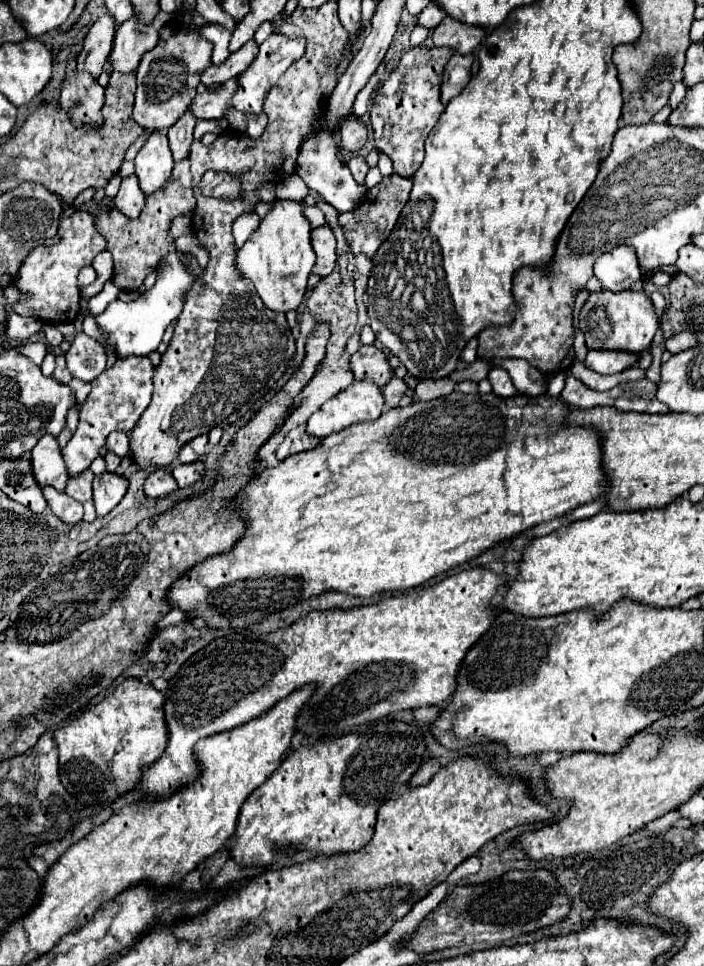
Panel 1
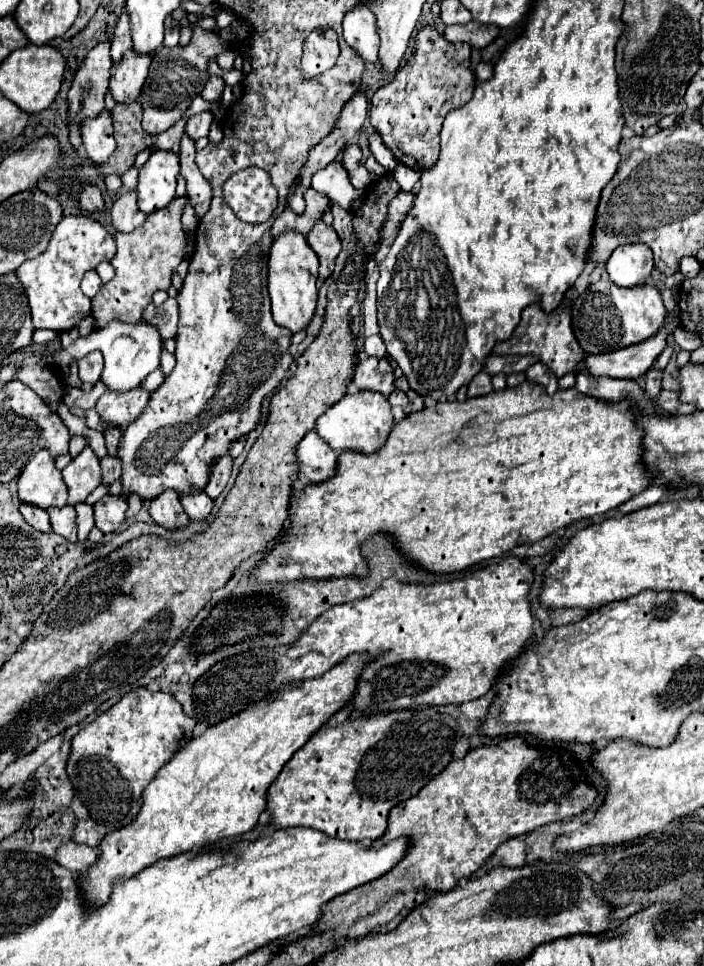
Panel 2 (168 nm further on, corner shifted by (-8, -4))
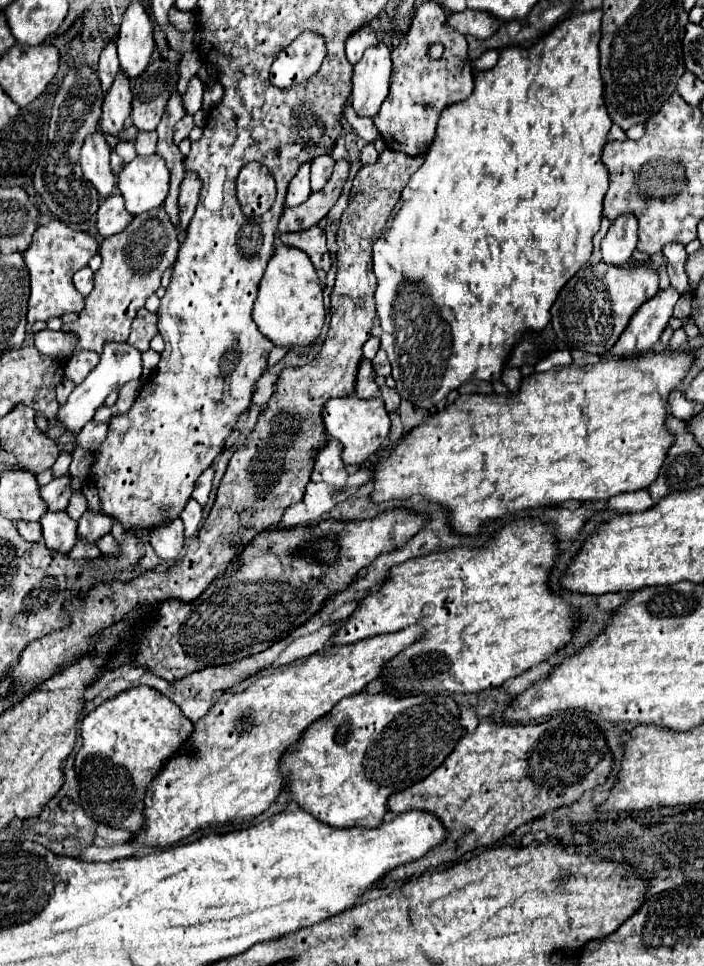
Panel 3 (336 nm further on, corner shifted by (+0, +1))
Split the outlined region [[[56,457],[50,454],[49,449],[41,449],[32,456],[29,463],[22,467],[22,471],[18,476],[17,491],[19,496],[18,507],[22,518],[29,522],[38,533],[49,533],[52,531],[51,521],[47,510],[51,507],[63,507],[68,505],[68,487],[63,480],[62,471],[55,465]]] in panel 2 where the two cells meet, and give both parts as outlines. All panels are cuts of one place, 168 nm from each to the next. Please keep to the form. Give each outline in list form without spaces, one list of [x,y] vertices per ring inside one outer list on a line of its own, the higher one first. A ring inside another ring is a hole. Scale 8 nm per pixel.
[[[41,449],[22,467],[17,482],[20,503],[29,503],[44,510],[68,505],[68,487],[62,471],[55,465],[55,459],[49,449]]]
[[[20,502],[18,503],[18,507],[22,518],[25,518],[26,522],[29,522],[34,529],[37,529],[38,533],[49,533],[49,531],[52,531],[47,510],[35,505],[29,505],[29,503]]]

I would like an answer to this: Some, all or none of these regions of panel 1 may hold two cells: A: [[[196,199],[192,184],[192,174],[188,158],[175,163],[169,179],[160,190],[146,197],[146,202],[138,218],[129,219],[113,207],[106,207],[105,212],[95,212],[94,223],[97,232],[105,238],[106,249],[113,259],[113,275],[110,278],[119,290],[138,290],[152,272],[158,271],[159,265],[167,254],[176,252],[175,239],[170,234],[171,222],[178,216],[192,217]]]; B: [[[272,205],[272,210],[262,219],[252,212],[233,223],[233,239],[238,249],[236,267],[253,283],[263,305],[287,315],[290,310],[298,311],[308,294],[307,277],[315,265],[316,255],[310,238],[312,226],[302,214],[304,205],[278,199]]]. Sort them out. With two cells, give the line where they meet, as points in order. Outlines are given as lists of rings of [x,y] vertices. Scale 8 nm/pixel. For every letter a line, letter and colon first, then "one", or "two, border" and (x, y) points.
A: one
B: two, border (260, 219), (256, 230), (238, 249)

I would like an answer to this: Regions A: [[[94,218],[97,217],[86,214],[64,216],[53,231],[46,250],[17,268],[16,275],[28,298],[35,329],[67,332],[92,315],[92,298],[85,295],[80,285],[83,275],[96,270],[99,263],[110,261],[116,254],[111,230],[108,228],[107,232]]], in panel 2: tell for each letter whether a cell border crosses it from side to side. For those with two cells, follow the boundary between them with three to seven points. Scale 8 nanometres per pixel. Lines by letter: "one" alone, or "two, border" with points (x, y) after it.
A: one

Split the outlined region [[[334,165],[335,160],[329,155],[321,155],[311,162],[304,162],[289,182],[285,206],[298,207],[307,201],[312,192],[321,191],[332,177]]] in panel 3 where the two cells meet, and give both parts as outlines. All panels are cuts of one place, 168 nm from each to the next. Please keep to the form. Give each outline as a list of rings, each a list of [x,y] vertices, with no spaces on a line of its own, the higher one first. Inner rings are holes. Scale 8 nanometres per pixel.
[[[329,155],[315,157],[310,162],[310,186],[311,192],[319,192],[328,183],[334,170],[335,160]]]
[[[304,162],[291,182],[289,182],[285,206],[286,207],[298,207],[307,201],[309,195],[311,195],[310,186],[310,162]]]

